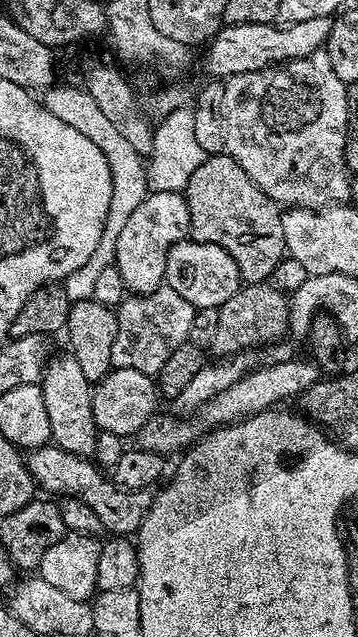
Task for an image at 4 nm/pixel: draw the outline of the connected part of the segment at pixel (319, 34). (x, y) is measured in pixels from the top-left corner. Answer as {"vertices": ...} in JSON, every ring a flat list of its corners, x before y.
{"vertices":[[333,17,309,18,306,22,294,22,293,24,230,24,221,27,220,31,208,41,204,52,204,68,212,78,227,78,238,74,250,74,263,68,270,68,287,64,290,60,306,58,310,54,321,51,327,45,332,29]]}

